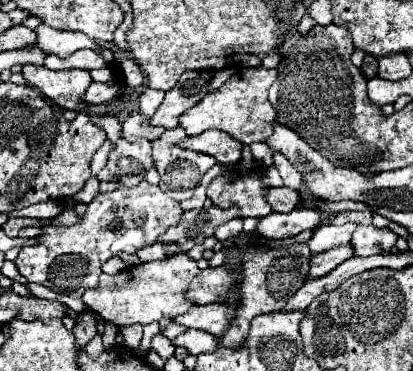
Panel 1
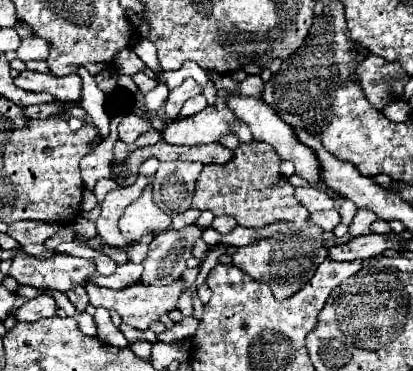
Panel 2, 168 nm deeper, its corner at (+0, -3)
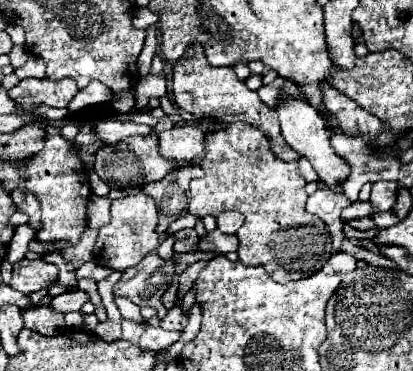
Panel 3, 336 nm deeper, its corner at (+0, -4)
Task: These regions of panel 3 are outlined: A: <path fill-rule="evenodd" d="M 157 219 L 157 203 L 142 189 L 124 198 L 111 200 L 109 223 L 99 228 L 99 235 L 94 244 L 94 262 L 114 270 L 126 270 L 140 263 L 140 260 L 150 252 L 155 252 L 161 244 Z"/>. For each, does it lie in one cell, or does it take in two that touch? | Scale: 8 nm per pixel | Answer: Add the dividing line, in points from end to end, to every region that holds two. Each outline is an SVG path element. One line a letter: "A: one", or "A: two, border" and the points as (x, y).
A: one

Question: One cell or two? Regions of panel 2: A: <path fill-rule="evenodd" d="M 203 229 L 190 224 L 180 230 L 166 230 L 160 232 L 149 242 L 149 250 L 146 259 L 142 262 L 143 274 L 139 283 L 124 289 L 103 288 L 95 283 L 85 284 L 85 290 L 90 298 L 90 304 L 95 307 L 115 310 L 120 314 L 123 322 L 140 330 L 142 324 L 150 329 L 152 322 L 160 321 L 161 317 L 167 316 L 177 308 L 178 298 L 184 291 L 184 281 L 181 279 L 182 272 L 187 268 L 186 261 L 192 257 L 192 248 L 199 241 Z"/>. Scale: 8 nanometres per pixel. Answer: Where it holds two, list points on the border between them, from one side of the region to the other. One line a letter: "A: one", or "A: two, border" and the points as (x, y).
A: two, border (180, 279), (176, 278), (163, 285), (139, 283)

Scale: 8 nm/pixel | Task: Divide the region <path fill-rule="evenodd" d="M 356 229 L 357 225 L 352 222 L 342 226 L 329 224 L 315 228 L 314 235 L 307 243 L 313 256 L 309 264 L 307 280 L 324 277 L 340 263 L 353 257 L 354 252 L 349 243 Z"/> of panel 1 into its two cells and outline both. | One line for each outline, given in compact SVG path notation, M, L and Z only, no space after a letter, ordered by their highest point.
M352 222L342 226L334 224L322 225L322 227L317 226L314 230L314 235L310 237L307 243L312 256L325 253L334 247L348 245L351 243L352 234L356 229L357 225Z
M342 245L334 247L325 253L313 255L309 264L307 280L316 279L328 275L336 269L340 263L353 257L354 252L351 245Z

